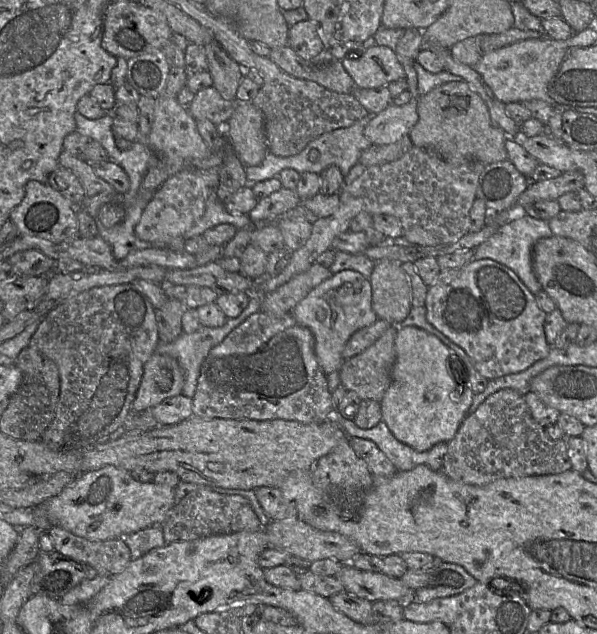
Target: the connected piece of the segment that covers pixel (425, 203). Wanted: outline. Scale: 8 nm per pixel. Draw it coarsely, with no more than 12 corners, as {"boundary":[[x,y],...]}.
{"boundary":[[413,146],[366,167],[312,222],[274,291],[307,271],[360,212],[411,244],[457,242],[485,164]]}

